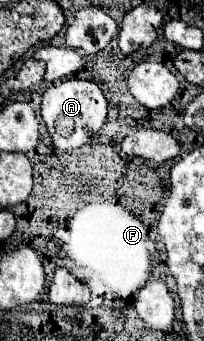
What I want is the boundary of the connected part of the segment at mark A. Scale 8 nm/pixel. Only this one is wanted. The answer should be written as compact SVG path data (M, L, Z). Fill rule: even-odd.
M69 79L43 93L41 117L51 135L51 149L83 149L93 141L107 117L107 99L93 81Z

